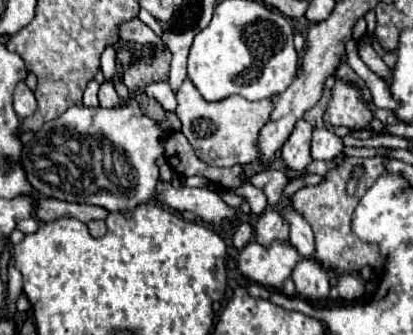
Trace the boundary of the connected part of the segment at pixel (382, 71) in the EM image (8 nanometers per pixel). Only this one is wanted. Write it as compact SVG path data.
M365 33L361 39L357 41L358 54L363 62L379 77L389 81L391 78L391 68L389 68L382 58L377 54L373 47L366 41Z

